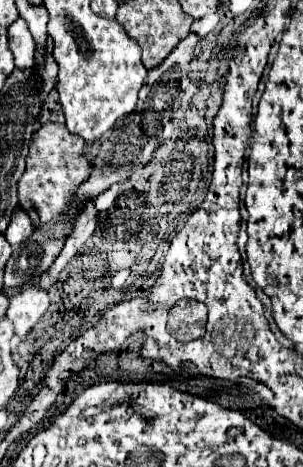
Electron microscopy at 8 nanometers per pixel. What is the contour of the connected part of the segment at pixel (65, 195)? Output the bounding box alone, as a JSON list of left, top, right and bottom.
[19,123,91,237]

